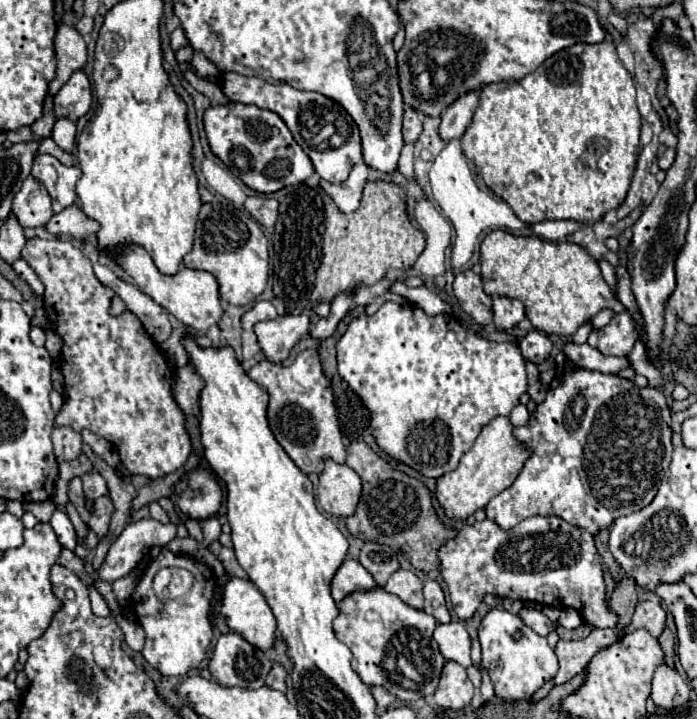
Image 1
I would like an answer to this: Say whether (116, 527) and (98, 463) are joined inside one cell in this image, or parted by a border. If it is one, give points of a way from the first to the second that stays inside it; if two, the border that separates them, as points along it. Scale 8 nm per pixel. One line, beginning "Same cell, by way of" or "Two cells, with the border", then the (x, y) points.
Same cell, by way of (122, 499)

